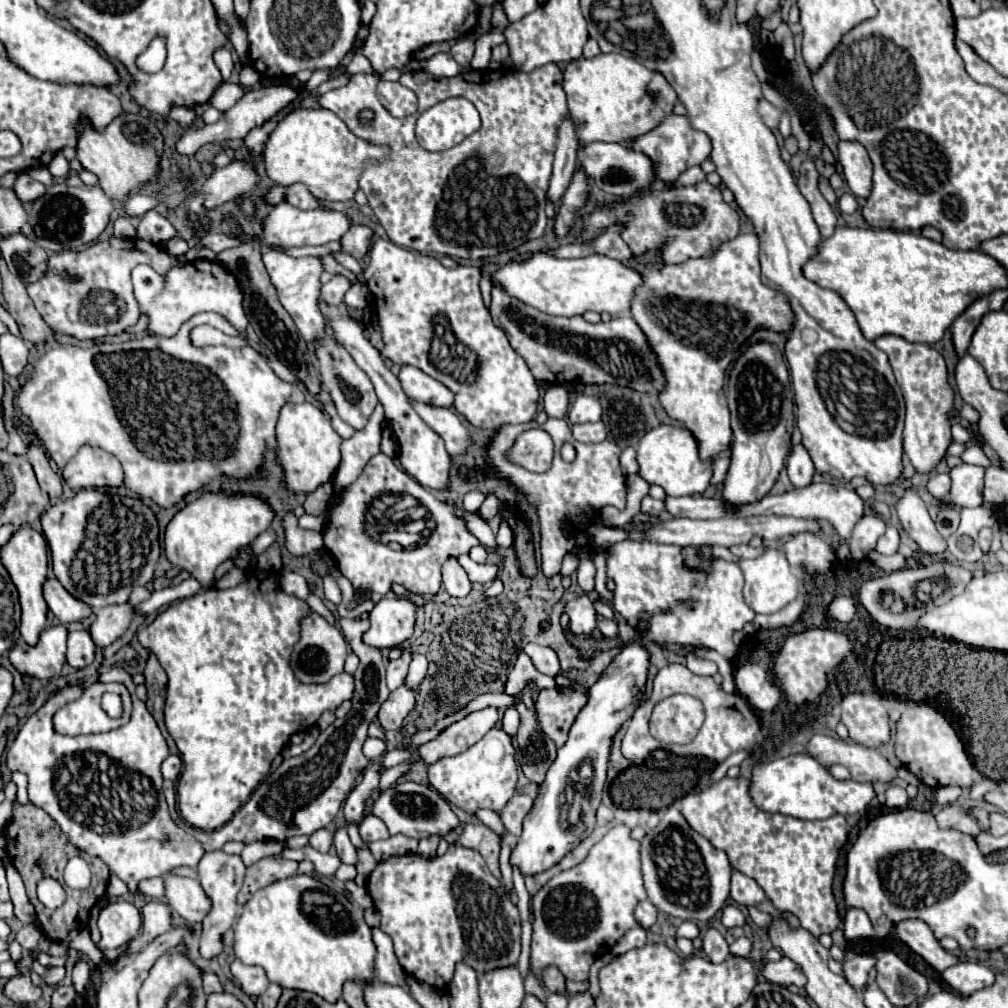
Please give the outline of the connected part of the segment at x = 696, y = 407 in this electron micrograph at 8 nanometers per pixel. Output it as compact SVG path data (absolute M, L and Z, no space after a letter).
M754 233L738 235L738 237L734 237L732 241L722 243L720 249L716 251L716 255L712 255L710 259L690 259L690 261L686 261L686 263L682 263L682 265L664 265L662 271L652 271L652 269L648 269L650 263L660 261L658 253L648 253L648 255L644 255L644 257L634 257L634 261L636 261L636 265L632 265L632 267L638 269L638 271L644 275L644 285L642 285L642 289L638 289L638 293L636 293L636 297L634 297L632 317L638 321L638 325L642 325L642 331L646 333L646 337L650 337L650 345L654 345L654 351L658 353L658 361L660 361L664 373L666 373L666 383L668 383L668 385L666 385L666 389L660 393L660 403L664 405L664 411L666 411L672 419L684 423L684 427L694 435L694 439L696 439L696 443L698 443L700 459L702 459L702 461L716 461L718 455L720 455L722 451L726 451L726 449L730 447L730 441L732 441L730 411L728 411L726 395L724 395L724 389L722 389L722 387L724 387L724 373L726 373L726 369L732 365L732 361L738 359L742 345L750 339L750 335L752 335L752 331L754 331L756 327L768 327L768 329L774 329L774 331L780 331L780 333L788 333L790 327L792 327L792 309L790 309L790 305L788 305L788 301L786 301L786 297L784 297L782 293L778 293L778 291L774 291L774 289L762 285L762 281L760 281L760 263L758 263L758 237L754 237Z

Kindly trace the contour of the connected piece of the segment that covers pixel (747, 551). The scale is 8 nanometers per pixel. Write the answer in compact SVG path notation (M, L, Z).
M734 545L734 547L730 547L730 551L732 551L736 557L740 557L740 559L754 559L754 557L758 557L758 553L764 553L764 549L766 549L766 547L754 549L754 547L750 547L750 545Z

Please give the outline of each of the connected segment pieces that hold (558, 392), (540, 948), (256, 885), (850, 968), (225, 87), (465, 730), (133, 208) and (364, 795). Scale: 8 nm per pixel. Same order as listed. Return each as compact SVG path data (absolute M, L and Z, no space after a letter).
M552 385L544 395L544 411L548 417L562 419L568 413L568 391L560 385Z
M614 827L590 849L580 865L558 873L534 893L530 945L534 977L542 979L542 971L554 965L569 980L587 980L590 963L610 951L636 925L634 907L644 899L648 899L648 893L640 871L640 841L630 837L628 827Z
M276 857L260 859L258 863L254 863L246 869L244 885L238 891L238 903L244 905L254 897L254 893L258 889L264 889L276 881L296 875L296 869L298 869L296 861L286 861L286 859L276 859Z
M854 955L844 961L844 977L856 991L864 991L872 967L874 967L872 955Z
M222 83L222 85L216 89L214 97L210 99L210 105L214 105L216 109L226 111L226 109L232 109L244 95L246 95L246 89L244 89L242 85Z
M486 707L480 711L474 711L474 713L466 715L462 721L450 725L434 741L428 741L420 749L420 757L422 757L422 761L426 761L426 765L430 765L442 757L464 753L468 747L478 743L496 723L498 723L496 707Z
M132 195L126 203L124 203L124 211L128 213L128 215L132 215L132 217L142 217L146 211L150 211L150 209L154 209L154 207L158 207L158 197L154 197L154 195Z
M372 763L370 767L366 767L362 783L358 783L352 789L352 793L348 795L348 799L346 799L344 807L342 807L344 809L344 821L346 821L346 825L350 825L350 823L360 825L362 823L368 797L372 797L372 793L378 789L378 781L380 781L378 765Z

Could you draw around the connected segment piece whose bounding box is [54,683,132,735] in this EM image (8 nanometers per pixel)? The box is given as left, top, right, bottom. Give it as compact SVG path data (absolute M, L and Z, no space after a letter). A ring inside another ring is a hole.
M94 683L84 691L84 695L78 701L64 705L54 715L54 729L58 729L58 733L66 733L66 735L102 733L102 731L116 729L118 725L124 725L130 719L130 711L132 711L132 703L130 703L130 695L124 685L120 685L120 683L108 683L108 685ZM106 691L118 693L122 697L122 703L124 703L122 717L112 719L100 707L100 699Z

